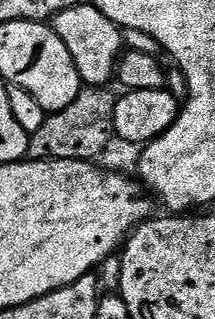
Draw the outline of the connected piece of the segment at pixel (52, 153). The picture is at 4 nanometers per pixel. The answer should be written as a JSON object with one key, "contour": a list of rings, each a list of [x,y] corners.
{"contour":[[[82,86],[79,97],[67,105],[67,109],[46,114],[43,126],[39,133],[29,136],[29,159],[84,159],[86,161],[96,160],[96,155],[101,155],[109,147],[109,142],[114,142],[113,122],[115,121],[115,105],[118,96],[112,95],[105,87]]]}

